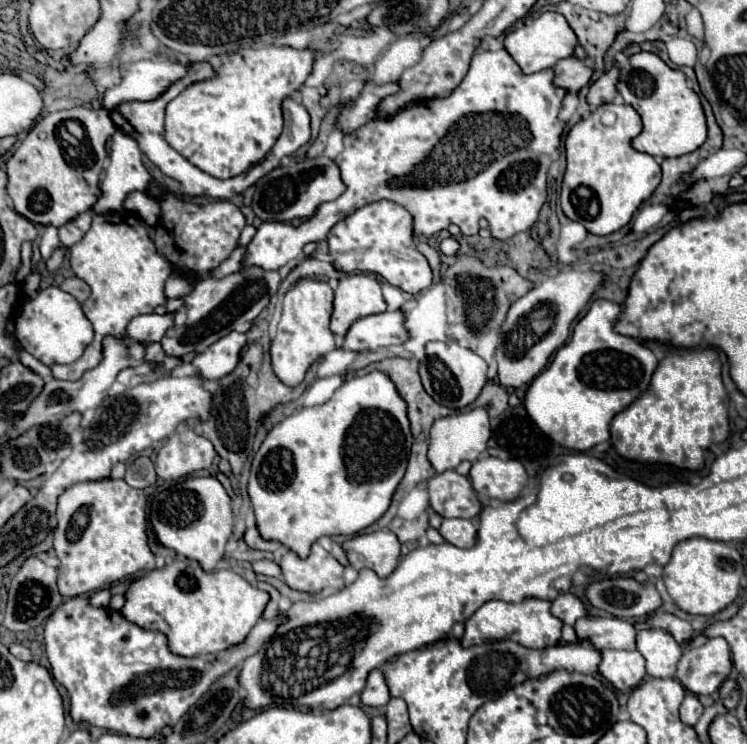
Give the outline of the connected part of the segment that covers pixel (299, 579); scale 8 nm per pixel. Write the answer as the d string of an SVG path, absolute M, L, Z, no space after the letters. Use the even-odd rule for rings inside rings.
M319 544L311 546L311 554L299 560L295 552L287 552L281 558L283 580L289 588L315 594L323 588L343 588L343 566Z

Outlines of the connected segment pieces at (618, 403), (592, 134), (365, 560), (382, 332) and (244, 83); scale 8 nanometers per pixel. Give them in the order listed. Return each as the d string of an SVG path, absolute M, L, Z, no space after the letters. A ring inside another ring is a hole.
M597 298L593 300L591 308L587 310L587 314L583 318L577 320L577 324L573 326L573 334L569 338L567 344L563 344L549 368L545 368L529 386L527 394L525 394L525 410L531 416L531 420L557 444L565 446L565 448L573 448L573 450L589 450L599 442L609 440L609 424L611 420L623 412L629 404L633 404L651 384L653 372L657 370L657 358L653 356L653 352L639 340L633 340L629 336L621 336L613 332L613 324L617 320L621 312L621 306L611 302L611 300L603 300Z
M603 104L589 118L575 124L565 138L567 170L561 186L561 208L567 218L581 222L591 234L607 236L623 228L661 182L661 166L655 158L631 146L631 140L639 136L641 130L641 116L633 106ZM605 110L617 114L613 126L601 124L601 114Z
M389 530L353 536L343 542L343 550L355 570L371 568L379 578L387 578L399 560L399 540Z
M401 310L381 312L357 320L347 336L343 348L347 350L379 350L397 346L409 340L405 314Z
M273 44L263 48L243 48L229 56L213 56L209 64L215 70L215 76L189 84L175 100L167 104L165 138L169 146L213 178L233 178L243 174L245 170L261 162L265 154L273 148L275 140L283 130L281 102L307 80L307 76L311 74L313 60L315 52L309 48L297 50L291 46Z

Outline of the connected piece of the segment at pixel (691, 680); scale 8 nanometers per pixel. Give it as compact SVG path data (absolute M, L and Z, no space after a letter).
M711 638L699 648L683 652L677 680L693 694L713 694L731 674L731 652L725 638Z

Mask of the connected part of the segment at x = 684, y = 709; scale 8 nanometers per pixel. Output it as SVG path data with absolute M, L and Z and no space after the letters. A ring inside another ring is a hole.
M687 694L685 700L681 702L681 708L679 708L679 714L681 714L681 720L689 726L695 726L699 716L703 714L703 704L697 700L697 696L693 694Z

